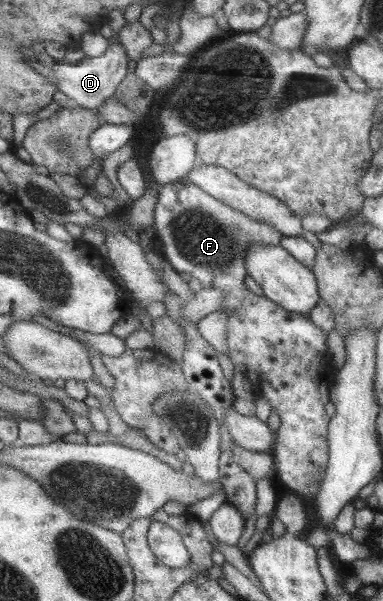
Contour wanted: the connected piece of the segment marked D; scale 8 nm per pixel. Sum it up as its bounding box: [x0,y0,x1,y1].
[51,41,128,111]

